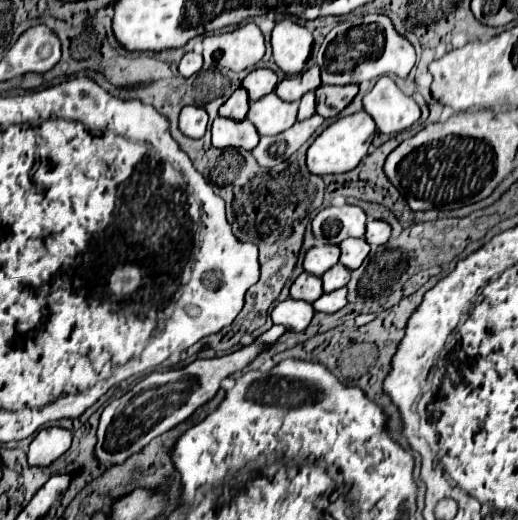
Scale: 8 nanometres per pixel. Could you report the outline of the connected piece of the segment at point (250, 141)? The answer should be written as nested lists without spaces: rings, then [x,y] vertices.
[[[216,117],[212,123],[214,147],[242,147],[250,151],[258,145],[258,139],[258,131],[248,119],[232,121],[226,117]]]

